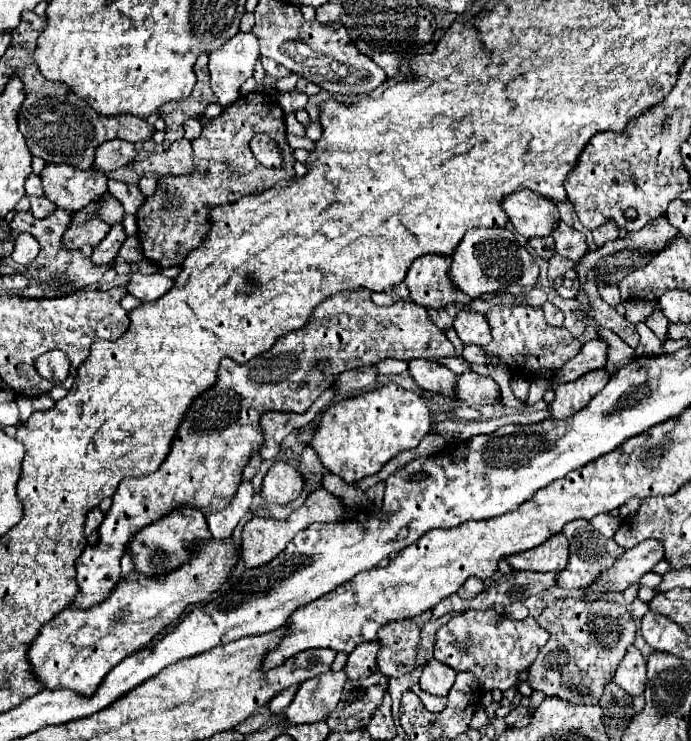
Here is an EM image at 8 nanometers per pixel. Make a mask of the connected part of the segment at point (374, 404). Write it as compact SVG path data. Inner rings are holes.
M386 384L378 390L328 406L320 418L312 448L328 472L338 474L346 484L354 484L380 472L382 466L402 450L416 448L430 426L432 412L420 396L396 384Z

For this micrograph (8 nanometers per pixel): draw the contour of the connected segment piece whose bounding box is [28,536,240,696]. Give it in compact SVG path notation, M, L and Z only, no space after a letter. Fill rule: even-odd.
M232 536L226 540L210 538L206 540L206 544L198 544L198 552L194 552L194 560L190 560L190 564L184 564L178 572L170 572L170 576L142 576L140 572L130 572L126 578L120 578L114 592L102 604L96 604L94 608L66 608L58 612L48 624L40 628L40 634L30 644L28 658L34 674L44 684L44 688L70 688L80 696L92 696L104 676L116 664L120 664L130 654L146 648L154 636L158 636L168 624L180 618L186 606L204 602L206 596L220 590L220 586L232 578L232 568L240 560L238 552L240 548L232 540Z

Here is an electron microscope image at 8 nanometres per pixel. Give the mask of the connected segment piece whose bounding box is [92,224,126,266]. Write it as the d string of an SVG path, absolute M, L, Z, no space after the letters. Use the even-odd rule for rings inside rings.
M114 224L110 226L110 232L106 234L106 238L94 248L94 254L92 254L92 262L94 264L110 264L116 256L118 256L118 250L122 246L122 242L126 240L126 232L124 232L124 226L122 224Z

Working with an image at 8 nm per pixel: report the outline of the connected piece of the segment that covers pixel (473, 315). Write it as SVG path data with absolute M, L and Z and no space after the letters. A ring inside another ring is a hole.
M460 310L456 320L454 320L454 330L458 334L458 338L462 340L462 344L474 344L474 346L486 346L492 338L490 334L490 326L486 324L486 318L478 312L470 312L470 310Z

